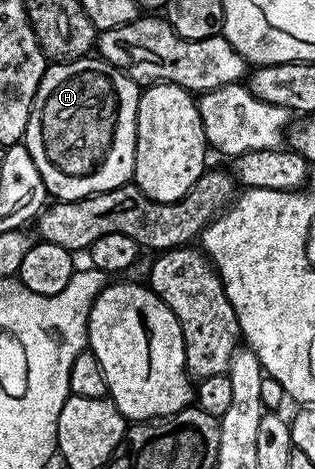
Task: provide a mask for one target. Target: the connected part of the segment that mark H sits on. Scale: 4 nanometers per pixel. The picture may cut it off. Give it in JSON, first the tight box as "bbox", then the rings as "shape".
{"bbox":[24,58,139,201],"shape":[[[101,58],[47,67],[34,95],[24,143],[55,201],[88,198],[133,181],[139,95],[139,85]]]}

